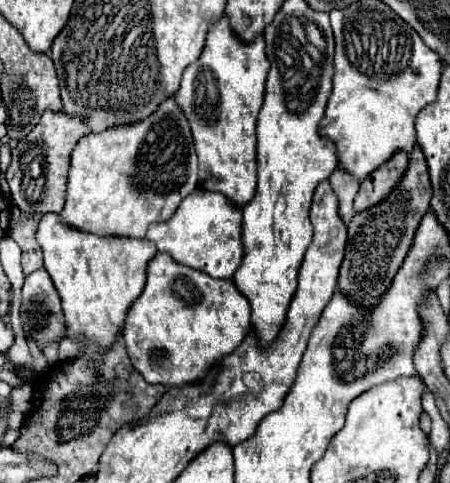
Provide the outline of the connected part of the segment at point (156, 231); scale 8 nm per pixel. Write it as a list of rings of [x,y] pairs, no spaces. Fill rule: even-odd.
[[[195,189],[181,201],[177,213],[169,221],[149,225],[147,237],[157,245],[159,251],[175,257],[177,263],[199,269],[215,279],[231,279],[243,263],[241,207],[219,191]]]

